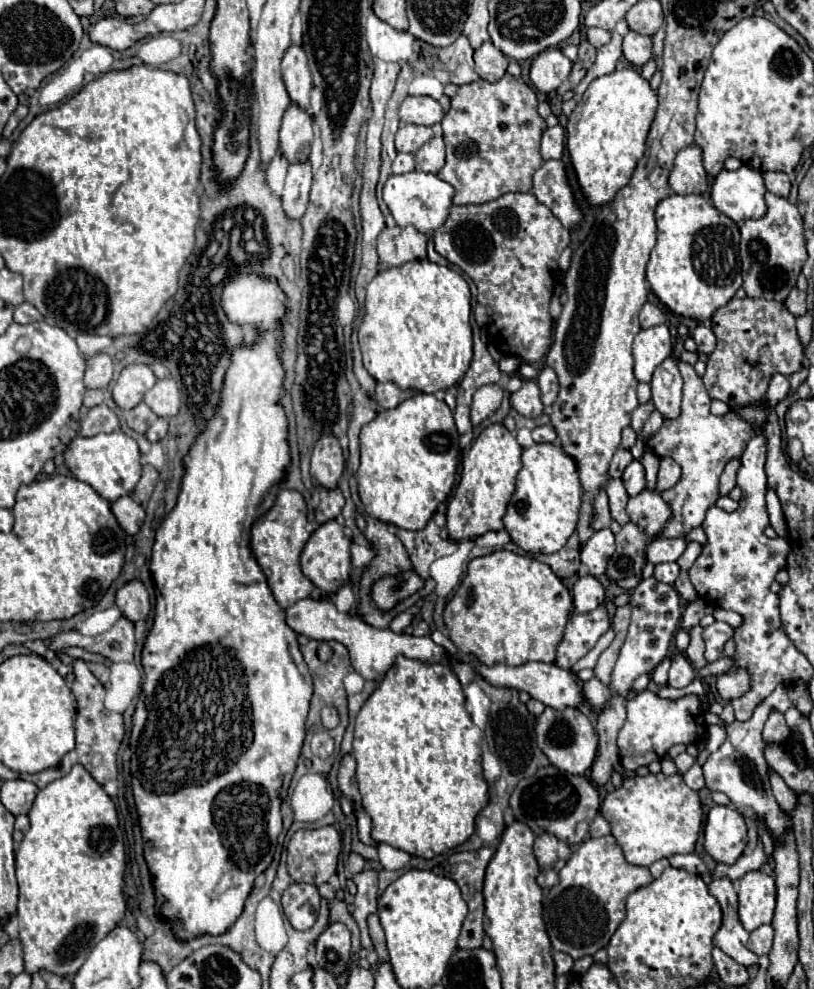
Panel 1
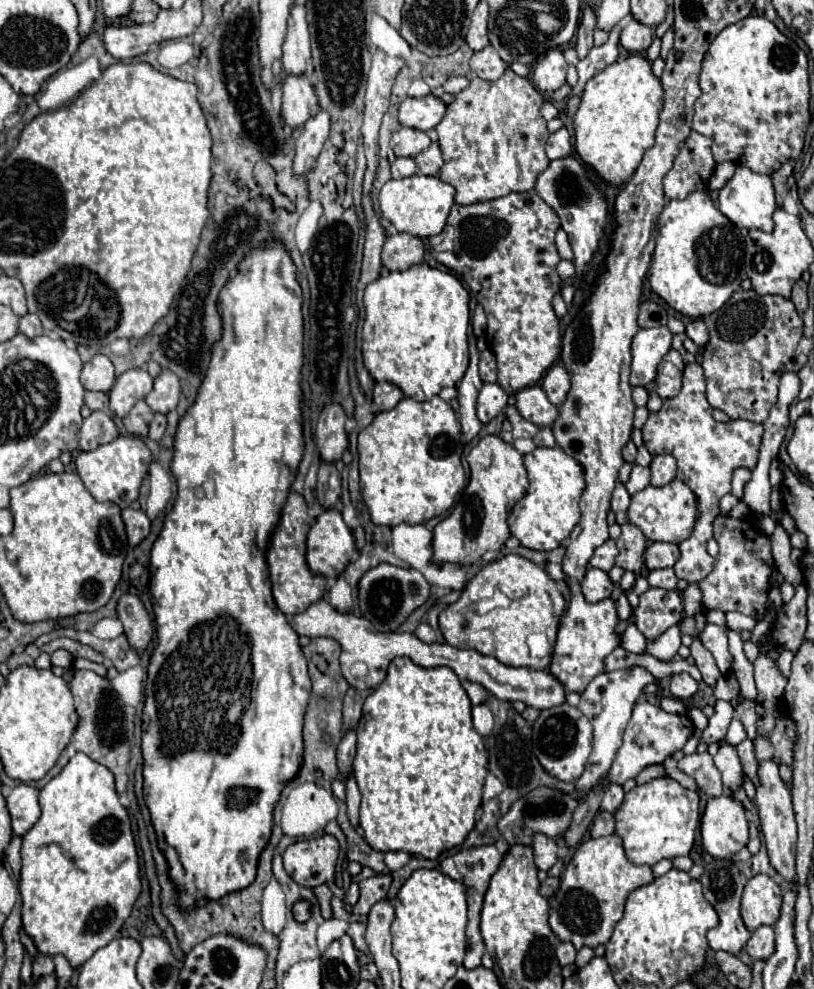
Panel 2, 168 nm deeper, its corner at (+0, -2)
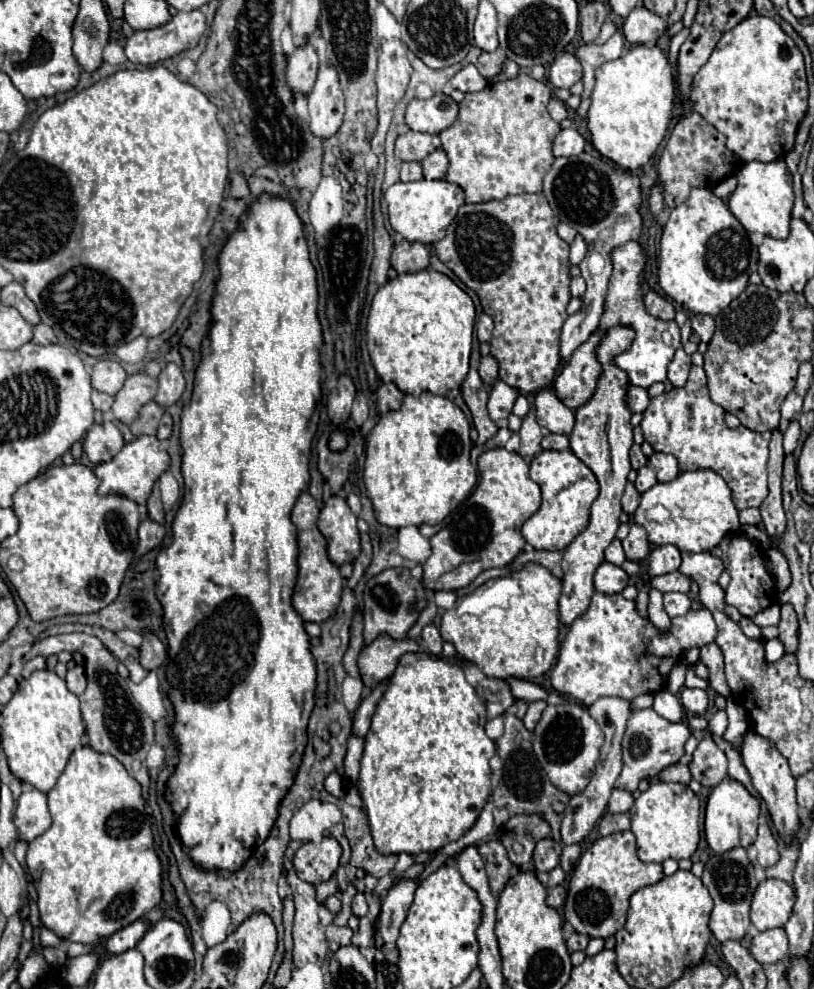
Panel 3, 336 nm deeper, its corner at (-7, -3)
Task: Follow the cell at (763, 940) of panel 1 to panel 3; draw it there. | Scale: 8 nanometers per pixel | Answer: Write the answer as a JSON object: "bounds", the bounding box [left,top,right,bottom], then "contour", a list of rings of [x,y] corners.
{"bounds":[750,928,788,964],"contour":[[[772,928],[758,932],[752,940],[750,954],[760,962],[760,964],[772,964],[780,962],[782,958],[788,956],[788,938],[784,928]]]}

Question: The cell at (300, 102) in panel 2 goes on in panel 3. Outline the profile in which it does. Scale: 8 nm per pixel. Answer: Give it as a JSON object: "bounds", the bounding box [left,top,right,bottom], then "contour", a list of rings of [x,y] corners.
{"bounds":[286,42,318,94],"contour":[[[310,42],[296,46],[288,56],[286,80],[294,94],[310,94],[312,82],[316,82],[318,70],[318,54]]]}

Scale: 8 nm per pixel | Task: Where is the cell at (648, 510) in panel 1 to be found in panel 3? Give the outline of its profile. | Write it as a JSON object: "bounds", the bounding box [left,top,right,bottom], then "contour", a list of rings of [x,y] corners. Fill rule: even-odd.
{"bounds":[634,470,740,552],"contour":[[[694,470],[694,472],[680,472],[672,482],[658,482],[654,484],[648,492],[642,494],[642,500],[640,500],[640,506],[636,508],[634,512],[634,522],[644,526],[646,532],[648,532],[648,540],[654,544],[654,546],[664,546],[664,544],[674,544],[680,552],[706,552],[706,550],[712,550],[714,546],[720,544],[720,540],[730,534],[730,532],[736,532],[740,528],[740,522],[738,522],[738,510],[732,502],[732,492],[726,484],[726,480],[716,474],[714,470]],[[656,504],[662,504],[668,512],[670,512],[670,518],[666,522],[652,522],[652,520],[646,520],[646,510],[656,506]]]}

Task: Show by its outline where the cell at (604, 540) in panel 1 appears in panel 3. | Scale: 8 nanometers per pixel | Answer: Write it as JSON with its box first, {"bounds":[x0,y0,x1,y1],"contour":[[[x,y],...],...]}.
{"bounds":[606,538,626,566],"contour":[[[614,538],[614,540],[610,542],[610,546],[606,548],[606,560],[612,562],[612,564],[616,564],[616,566],[620,566],[620,564],[626,560],[624,550],[622,550],[622,544],[620,544],[618,538]]]}

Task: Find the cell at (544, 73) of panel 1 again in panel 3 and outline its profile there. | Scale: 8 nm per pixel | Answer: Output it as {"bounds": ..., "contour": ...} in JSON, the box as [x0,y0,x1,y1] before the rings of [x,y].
{"bounds":[550,52,582,88],"contour":[[[564,52],[550,66],[550,82],[556,88],[572,88],[582,78],[582,66],[574,54]]]}

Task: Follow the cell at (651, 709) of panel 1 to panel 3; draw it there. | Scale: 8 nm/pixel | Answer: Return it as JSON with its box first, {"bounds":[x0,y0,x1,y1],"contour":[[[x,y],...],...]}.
{"bounds":[614,708,690,792],"contour":[[[652,708],[646,710],[636,710],[628,718],[626,724],[626,734],[622,738],[622,772],[616,778],[614,788],[634,792],[644,778],[658,776],[664,768],[676,764],[680,756],[684,754],[684,744],[690,738],[690,728],[686,724],[672,724],[658,716]]]}

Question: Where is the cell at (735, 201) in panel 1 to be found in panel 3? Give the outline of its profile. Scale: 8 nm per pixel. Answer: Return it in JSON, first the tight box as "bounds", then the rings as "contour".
{"bounds":[730,160,794,238],"contour":[[[772,160],[772,162],[748,162],[736,174],[738,186],[730,194],[730,210],[740,218],[740,224],[748,232],[760,232],[770,238],[788,238],[790,234],[790,218],[794,208],[794,190],[792,190],[792,176],[786,168],[786,162]]]}

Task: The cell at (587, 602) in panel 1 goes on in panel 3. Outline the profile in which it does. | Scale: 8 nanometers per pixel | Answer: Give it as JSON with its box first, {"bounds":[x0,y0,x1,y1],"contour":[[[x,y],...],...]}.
{"bounds":[594,562,628,594],"contour":[[[602,562],[594,574],[594,586],[598,592],[604,592],[604,594],[618,594],[626,588],[628,584],[628,574],[612,564],[612,562]]]}

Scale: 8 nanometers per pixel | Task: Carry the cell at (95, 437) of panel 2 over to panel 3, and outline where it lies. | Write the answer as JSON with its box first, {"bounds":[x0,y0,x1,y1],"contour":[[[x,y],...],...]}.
{"bounds":[84,422,124,466],"contour":[[[104,422],[104,424],[94,424],[86,436],[84,442],[84,452],[88,456],[88,460],[98,466],[102,462],[112,460],[124,446],[124,438],[120,434],[120,430],[112,424],[112,422]]]}

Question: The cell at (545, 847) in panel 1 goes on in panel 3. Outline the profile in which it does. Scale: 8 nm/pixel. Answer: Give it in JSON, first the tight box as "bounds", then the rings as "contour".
{"bounds":[534,838,562,872],"contour":[[[544,838],[544,840],[536,842],[536,848],[534,848],[536,870],[550,872],[554,866],[558,866],[560,854],[562,854],[562,846],[558,842],[554,842],[552,838]]]}

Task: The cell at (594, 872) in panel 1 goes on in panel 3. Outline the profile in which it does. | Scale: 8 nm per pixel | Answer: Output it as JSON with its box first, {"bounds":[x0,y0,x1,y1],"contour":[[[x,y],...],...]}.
{"bounds":[564,830,664,938],"contour":[[[630,830],[616,832],[592,842],[592,846],[580,856],[574,874],[568,884],[568,898],[564,904],[564,916],[576,932],[592,938],[608,938],[626,922],[628,898],[650,884],[664,878],[660,864],[646,864],[636,856],[636,840]]]}

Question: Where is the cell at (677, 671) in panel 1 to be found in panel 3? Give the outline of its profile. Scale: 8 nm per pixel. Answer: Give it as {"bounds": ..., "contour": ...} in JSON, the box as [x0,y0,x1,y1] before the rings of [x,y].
{"bounds":[680,688,708,716],"contour":[[[684,688],[680,692],[680,700],[684,704],[684,708],[696,716],[704,716],[706,708],[708,708],[708,694],[704,690],[696,690],[696,688]]]}

